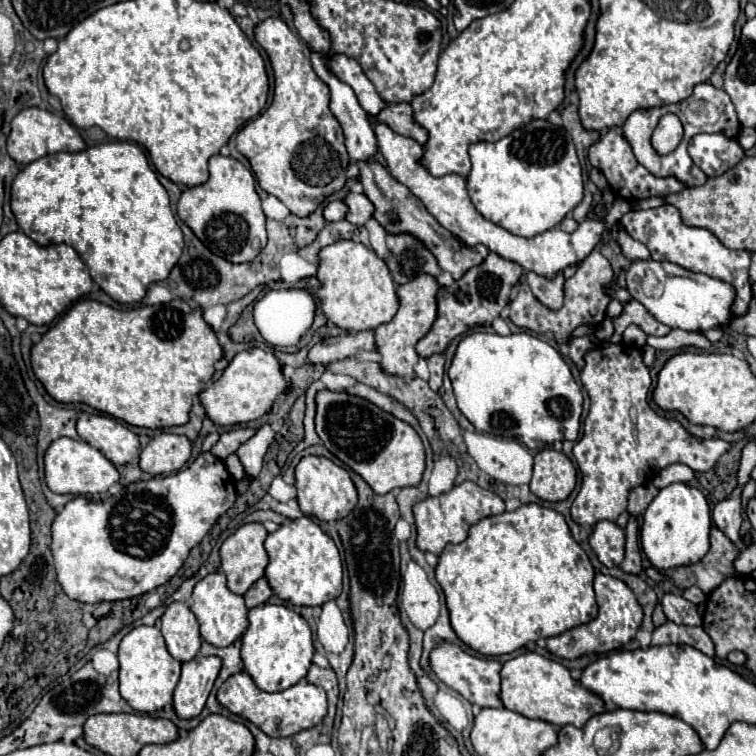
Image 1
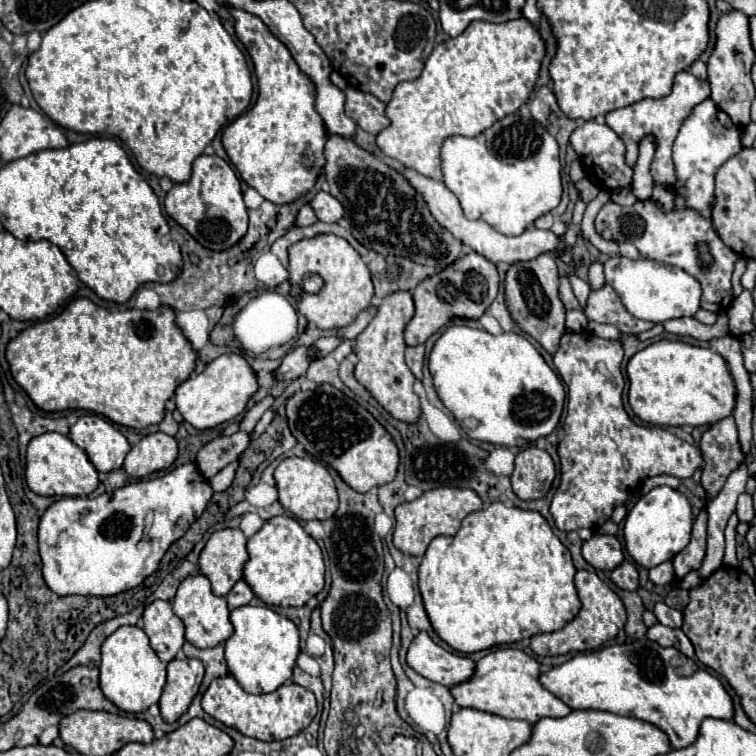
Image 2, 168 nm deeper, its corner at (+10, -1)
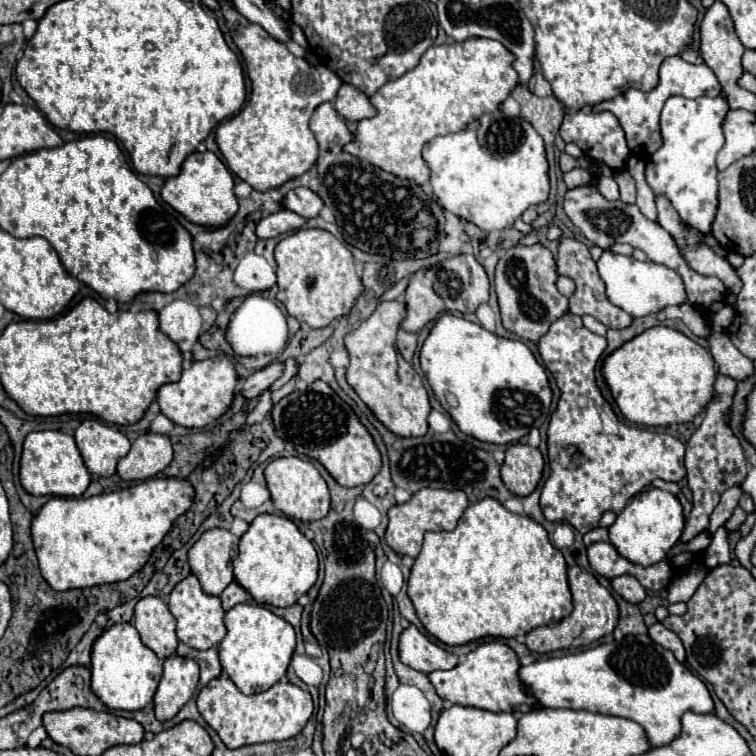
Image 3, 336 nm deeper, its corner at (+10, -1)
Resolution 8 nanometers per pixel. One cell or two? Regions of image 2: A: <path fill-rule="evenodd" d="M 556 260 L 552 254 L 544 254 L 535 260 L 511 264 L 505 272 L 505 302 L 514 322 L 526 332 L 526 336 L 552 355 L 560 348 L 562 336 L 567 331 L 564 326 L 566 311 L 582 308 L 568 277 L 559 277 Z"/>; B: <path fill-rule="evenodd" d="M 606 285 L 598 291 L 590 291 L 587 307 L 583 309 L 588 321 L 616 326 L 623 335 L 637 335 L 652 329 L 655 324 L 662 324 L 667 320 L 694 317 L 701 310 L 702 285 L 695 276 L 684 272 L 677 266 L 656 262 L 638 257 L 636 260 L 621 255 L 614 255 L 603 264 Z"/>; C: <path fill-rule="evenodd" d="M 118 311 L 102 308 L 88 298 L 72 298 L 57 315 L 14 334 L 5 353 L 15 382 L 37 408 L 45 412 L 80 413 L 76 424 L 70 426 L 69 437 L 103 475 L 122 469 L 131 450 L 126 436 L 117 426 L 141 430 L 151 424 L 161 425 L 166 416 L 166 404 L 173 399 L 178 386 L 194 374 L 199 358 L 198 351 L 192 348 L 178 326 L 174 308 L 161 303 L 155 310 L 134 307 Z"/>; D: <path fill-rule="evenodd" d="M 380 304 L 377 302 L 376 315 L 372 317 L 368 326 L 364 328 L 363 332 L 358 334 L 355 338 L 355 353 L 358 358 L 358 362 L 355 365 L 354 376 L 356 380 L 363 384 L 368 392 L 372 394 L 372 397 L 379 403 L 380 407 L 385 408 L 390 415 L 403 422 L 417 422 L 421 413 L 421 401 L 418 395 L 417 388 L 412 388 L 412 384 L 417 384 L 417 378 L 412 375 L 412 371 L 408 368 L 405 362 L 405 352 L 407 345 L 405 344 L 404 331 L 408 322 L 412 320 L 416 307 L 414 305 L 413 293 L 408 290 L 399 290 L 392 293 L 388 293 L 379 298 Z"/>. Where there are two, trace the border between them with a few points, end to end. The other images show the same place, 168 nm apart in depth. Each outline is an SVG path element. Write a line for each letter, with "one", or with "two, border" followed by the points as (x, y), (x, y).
A: two, border (559, 277), (558, 296), (565, 311)
B: two, border (606, 284), (615, 291), (621, 303), (633, 315), (640, 319), (651, 321), (654, 324)
C: two, border (80, 413), (82, 411), (97, 413), (110, 420), (116, 426)
D: one

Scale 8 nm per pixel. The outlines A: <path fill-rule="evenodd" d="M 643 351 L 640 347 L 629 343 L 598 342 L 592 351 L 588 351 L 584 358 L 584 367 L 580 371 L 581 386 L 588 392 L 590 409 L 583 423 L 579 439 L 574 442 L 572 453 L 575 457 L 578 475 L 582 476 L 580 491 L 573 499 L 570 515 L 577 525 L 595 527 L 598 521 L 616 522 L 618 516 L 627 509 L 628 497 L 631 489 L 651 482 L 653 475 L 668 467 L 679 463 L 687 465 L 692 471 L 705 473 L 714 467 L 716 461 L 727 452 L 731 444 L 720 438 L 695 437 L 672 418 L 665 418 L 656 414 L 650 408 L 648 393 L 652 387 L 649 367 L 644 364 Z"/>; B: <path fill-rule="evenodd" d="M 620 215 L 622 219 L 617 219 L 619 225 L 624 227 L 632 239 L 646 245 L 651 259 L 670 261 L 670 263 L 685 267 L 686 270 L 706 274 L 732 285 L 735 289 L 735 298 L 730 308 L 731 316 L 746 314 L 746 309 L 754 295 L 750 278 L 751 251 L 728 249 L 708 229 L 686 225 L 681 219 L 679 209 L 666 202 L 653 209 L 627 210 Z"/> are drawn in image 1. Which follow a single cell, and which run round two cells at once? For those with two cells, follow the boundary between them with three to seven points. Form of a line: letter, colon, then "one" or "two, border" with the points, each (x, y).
A: one
B: one

